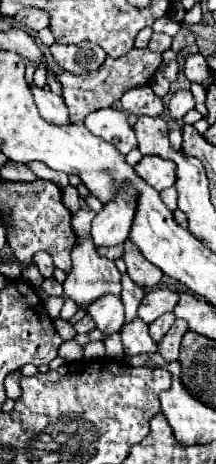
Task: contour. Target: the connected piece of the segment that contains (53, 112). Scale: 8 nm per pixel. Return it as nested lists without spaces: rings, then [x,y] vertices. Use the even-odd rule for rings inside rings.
[[[31,83],[31,91],[33,91],[33,97],[35,97],[35,105],[39,107],[41,117],[45,117],[45,121],[55,123],[55,125],[69,123],[67,113],[65,113],[65,103],[61,101],[61,95],[39,89],[33,83]]]

